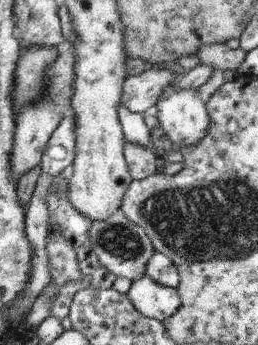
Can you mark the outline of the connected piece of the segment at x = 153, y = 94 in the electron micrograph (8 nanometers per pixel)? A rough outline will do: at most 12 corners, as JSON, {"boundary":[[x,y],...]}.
{"boundary":[[151,66],[122,83],[120,103],[131,113],[153,109],[177,75]]}

